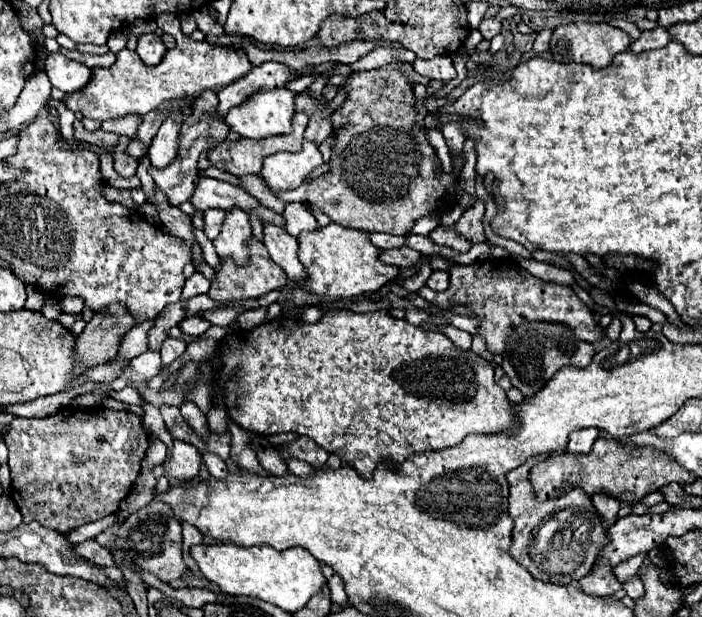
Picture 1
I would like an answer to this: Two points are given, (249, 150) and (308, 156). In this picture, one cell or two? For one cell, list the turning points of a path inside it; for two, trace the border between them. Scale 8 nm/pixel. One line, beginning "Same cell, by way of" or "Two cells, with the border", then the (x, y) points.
Two cells, with the border (259, 175), (261, 169), (263, 168), (263, 161), (268, 156), (282, 152), (299, 152), (301, 151), (303, 141), (305, 140)

